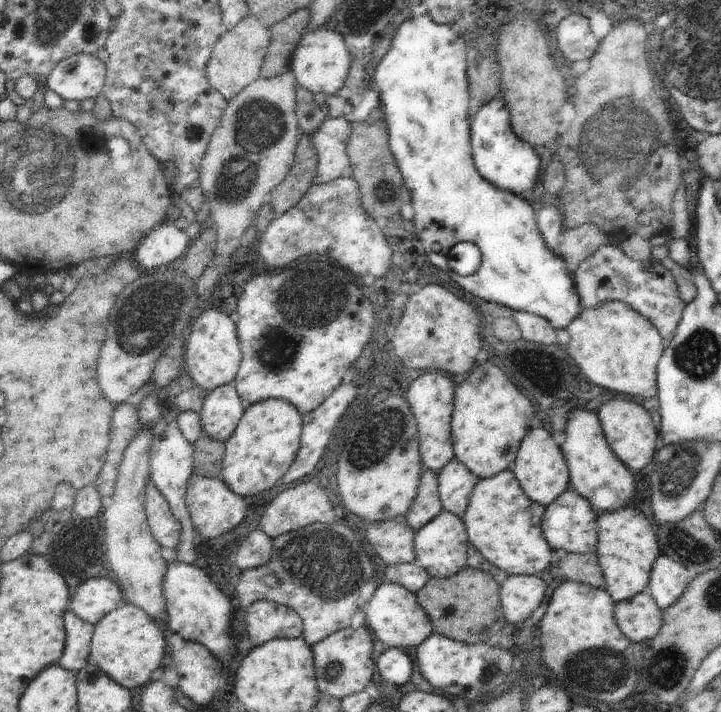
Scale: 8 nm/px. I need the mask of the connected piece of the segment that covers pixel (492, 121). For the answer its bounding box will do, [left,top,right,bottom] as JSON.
[471,96,540,195]

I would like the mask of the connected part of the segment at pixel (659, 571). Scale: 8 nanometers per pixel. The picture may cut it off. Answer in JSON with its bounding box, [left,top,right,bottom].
[647,554,692,610]

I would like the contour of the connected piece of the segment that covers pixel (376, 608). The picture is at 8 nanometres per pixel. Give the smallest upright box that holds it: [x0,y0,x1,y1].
[364,584,433,647]

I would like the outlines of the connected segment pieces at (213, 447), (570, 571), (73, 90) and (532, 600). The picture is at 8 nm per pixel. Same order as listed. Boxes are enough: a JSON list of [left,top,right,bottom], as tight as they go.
[[192,435,225,478],[557,551,605,589],[47,53,107,101],[500,575,547,626]]

